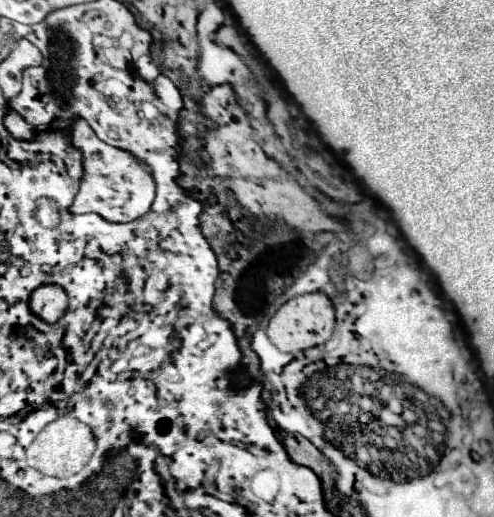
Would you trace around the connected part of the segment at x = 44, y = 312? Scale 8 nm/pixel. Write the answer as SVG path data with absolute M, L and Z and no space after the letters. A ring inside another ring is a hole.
M58 284L38 286L38 290L34 290L30 296L30 310L34 310L34 314L48 324L54 324L58 318L62 318L67 306L68 296Z

